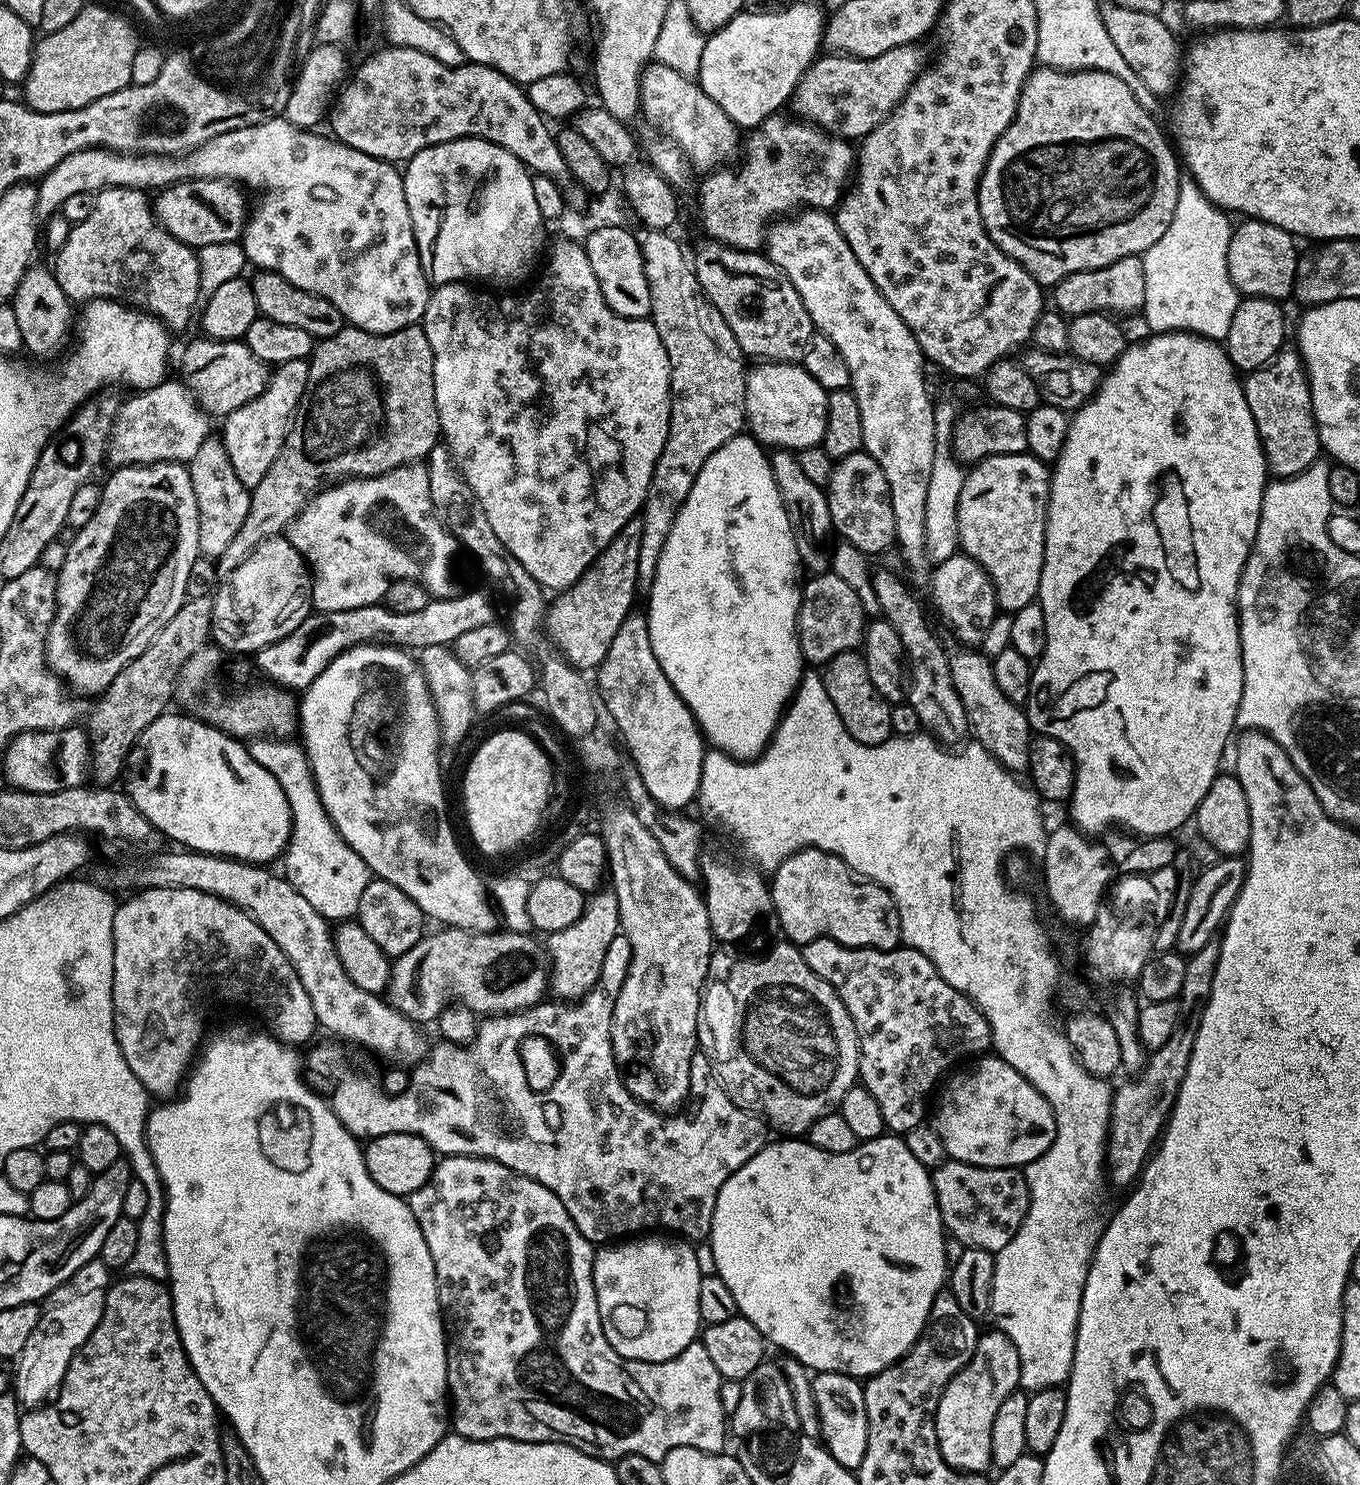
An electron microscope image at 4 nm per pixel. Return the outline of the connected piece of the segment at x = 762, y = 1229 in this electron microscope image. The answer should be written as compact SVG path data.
M885 1134L857 1143L856 1148L846 1154L830 1154L826 1150L818 1150L818 1146L809 1144L804 1138L780 1138L777 1144L765 1143L758 1154L750 1158L750 1162L746 1162L734 1174L730 1174L730 1178L726 1178L714 1206L710 1233L712 1260L716 1263L715 1275L720 1276L726 1286L730 1286L737 1313L754 1322L754 1326L758 1326L771 1347L773 1344L774 1347L781 1348L781 1353L802 1362L813 1373L837 1372L857 1378L877 1376L882 1370L898 1363L922 1334L930 1306L950 1276L950 1256L948 1260L948 1248L944 1245L944 1240L946 1241L946 1229L936 1205L932 1173L929 1168L922 1166L922 1162L918 1162L918 1158L914 1158L914 1154L910 1154L906 1142L896 1134Z

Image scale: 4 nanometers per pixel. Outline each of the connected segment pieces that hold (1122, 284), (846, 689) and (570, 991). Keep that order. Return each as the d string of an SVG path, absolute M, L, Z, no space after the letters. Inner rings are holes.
M1127 256L1118 258L1110 266L1102 266L1094 270L1086 270L1078 274L1070 274L1054 285L1050 292L1050 300L1054 303L1055 311L1071 318L1102 312L1117 314L1116 312L1139 313L1144 307L1146 298L1146 270L1140 256Z
M859 651L838 654L828 664L823 665L824 689L830 694L830 702L838 710L842 718L842 726L858 742L866 746L874 746L886 742L893 735L890 726L892 705L874 690L874 682L870 682L870 674L866 670L866 662Z
M604 886L585 899L582 914L574 926L547 933L546 947L550 961L548 987L551 995L556 995L553 997L557 1001L572 1002L587 994L599 982L606 950L610 950L610 942L614 942L618 935L621 935L618 898L611 887Z

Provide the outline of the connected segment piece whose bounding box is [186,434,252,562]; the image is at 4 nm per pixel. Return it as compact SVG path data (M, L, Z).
M208 435L202 446L198 448L198 454L194 454L194 458L187 461L186 467L190 474L190 482L194 486L194 494L198 498L200 556L205 561L216 562L219 561L222 554L226 554L226 546L230 546L230 542L237 536L238 530L242 530L242 522L246 522L246 514L250 514L252 494L246 485L238 482L238 474L234 474L234 466L230 464L230 454L226 454L226 446L219 435Z

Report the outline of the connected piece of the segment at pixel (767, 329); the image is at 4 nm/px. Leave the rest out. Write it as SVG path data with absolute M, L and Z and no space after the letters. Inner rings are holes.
M704 242L694 252L700 289L730 326L745 357L760 356L764 362L800 362L804 347L814 334L812 319L794 286L778 266L760 252L743 252L724 244Z

